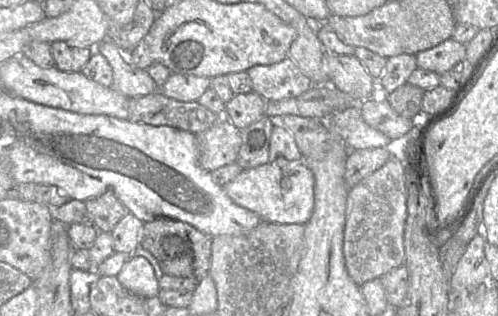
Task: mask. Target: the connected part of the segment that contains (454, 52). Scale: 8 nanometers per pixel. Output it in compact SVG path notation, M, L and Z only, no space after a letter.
M448 38L437 46L416 54L416 64L419 68L439 75L464 59L466 59L466 44L459 43L453 38Z

